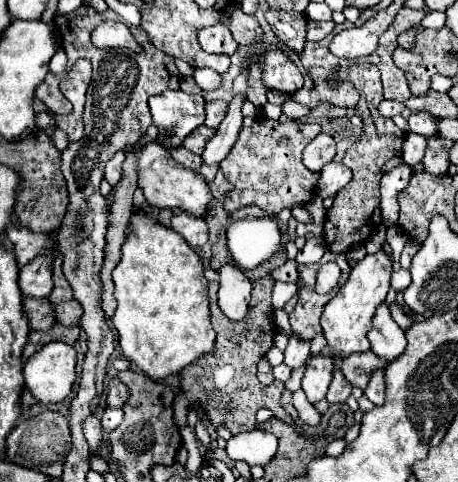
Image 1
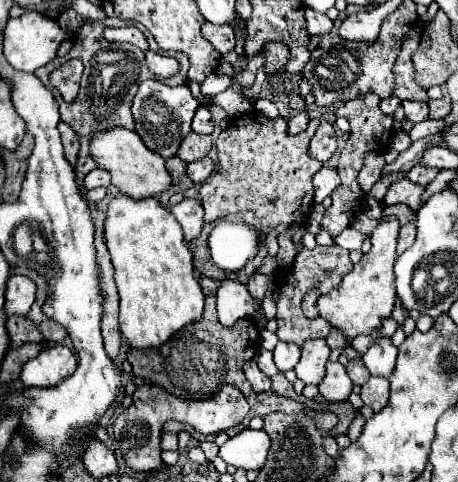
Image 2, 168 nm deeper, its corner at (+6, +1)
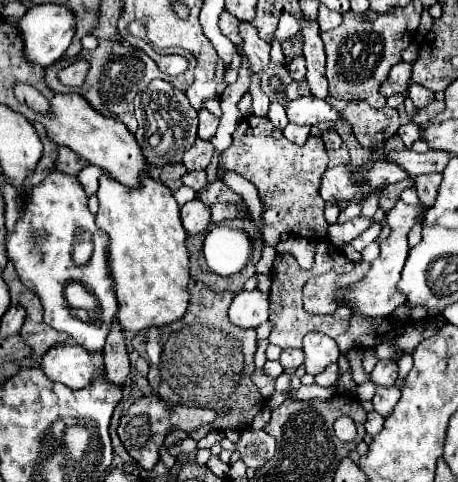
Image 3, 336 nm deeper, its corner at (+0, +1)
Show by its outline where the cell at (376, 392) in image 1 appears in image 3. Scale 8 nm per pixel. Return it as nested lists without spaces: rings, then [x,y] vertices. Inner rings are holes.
[[[391,386],[391,388],[377,388],[375,396],[371,400],[373,406],[375,406],[375,412],[379,412],[381,416],[387,418],[393,412],[395,404],[399,402],[399,396],[401,396],[401,392],[395,386]]]

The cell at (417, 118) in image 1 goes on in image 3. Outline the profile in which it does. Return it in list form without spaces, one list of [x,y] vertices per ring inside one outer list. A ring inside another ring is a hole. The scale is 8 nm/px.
[[[411,84],[409,86],[409,98],[413,100],[413,104],[415,104],[415,108],[421,108],[421,106],[427,106],[435,96],[433,96],[433,92],[431,90],[427,90],[427,88],[423,88],[421,84]]]

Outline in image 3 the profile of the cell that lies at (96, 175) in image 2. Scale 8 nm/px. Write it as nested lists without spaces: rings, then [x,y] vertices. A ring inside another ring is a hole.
[[[87,166],[87,168],[83,168],[79,172],[77,180],[81,182],[81,186],[87,192],[87,196],[91,196],[91,194],[97,192],[97,188],[99,188],[99,176],[101,174],[103,174],[103,170],[99,170],[99,166]]]

